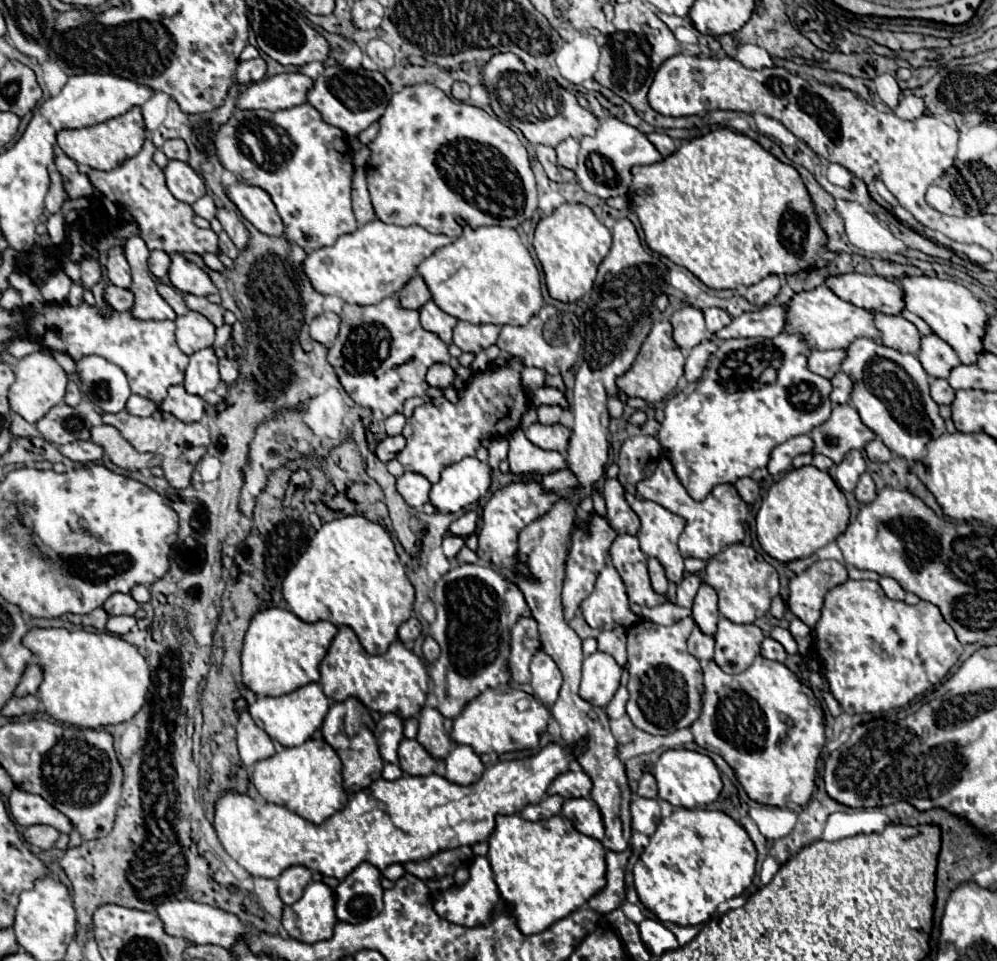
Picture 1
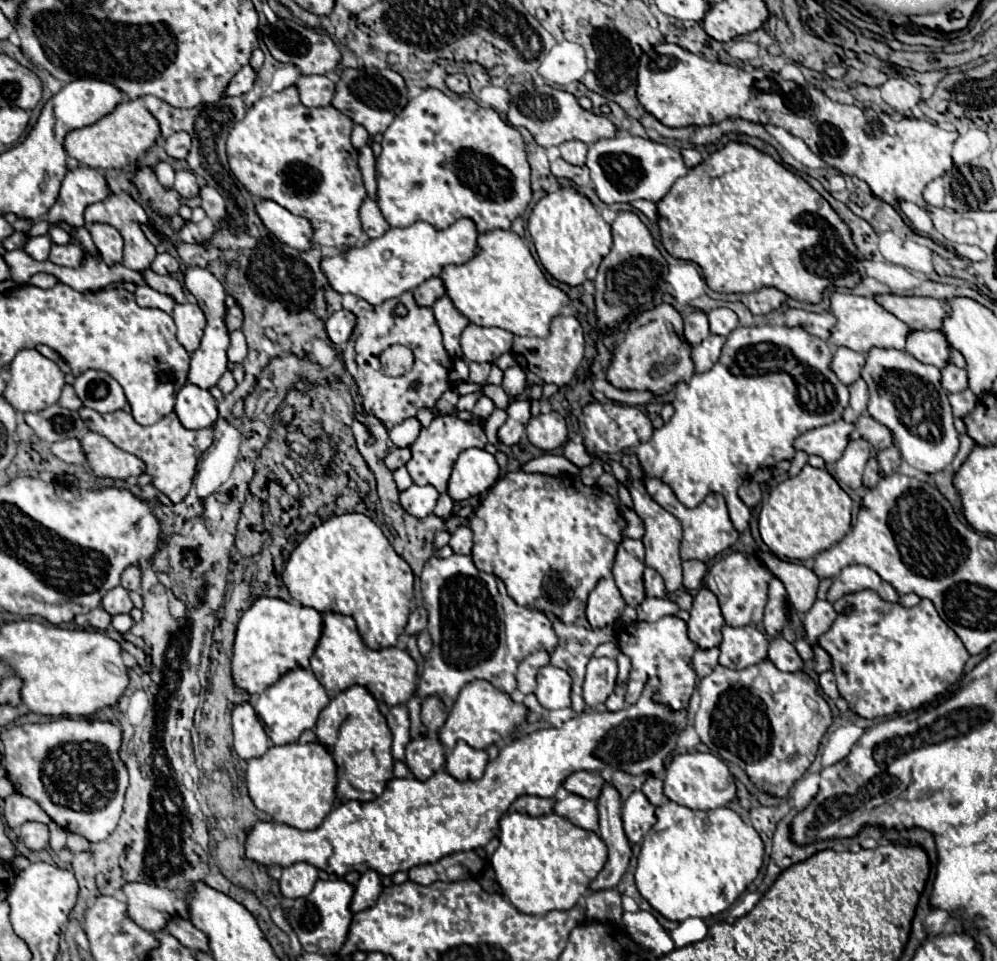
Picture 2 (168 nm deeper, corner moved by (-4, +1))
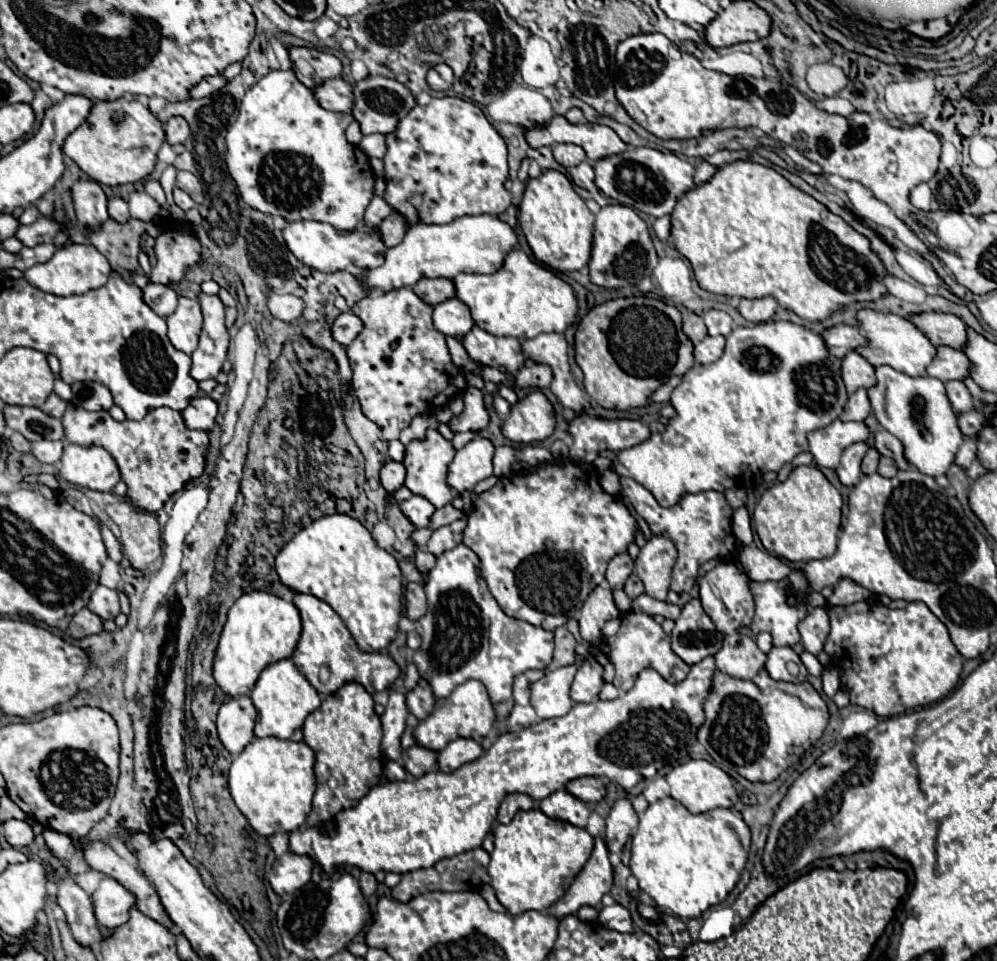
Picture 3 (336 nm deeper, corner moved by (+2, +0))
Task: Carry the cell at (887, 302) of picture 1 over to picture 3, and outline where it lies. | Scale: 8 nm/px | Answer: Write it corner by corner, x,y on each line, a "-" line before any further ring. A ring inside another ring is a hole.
923,313
923,315
911,315
909,319
923,331
923,335
933,345
949,345
955,349
963,349
965,345
965,323
957,315
947,313

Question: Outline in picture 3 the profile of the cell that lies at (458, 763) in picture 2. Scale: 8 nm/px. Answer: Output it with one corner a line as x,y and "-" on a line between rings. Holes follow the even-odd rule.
455,739
451,741
443,751
439,751
437,765
443,773
455,771
455,767
461,767
463,763
471,763
483,755
483,749
473,739

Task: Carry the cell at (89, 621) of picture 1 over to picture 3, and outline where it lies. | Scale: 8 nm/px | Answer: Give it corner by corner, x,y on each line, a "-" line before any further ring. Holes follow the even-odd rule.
83,607
69,623
69,635
75,639
101,633
101,631
103,631
103,619
99,619
99,615
89,611
87,607

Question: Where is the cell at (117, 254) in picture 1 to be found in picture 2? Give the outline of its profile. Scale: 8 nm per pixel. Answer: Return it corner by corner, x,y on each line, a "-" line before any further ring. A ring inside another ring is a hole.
95,222
95,224
87,226
87,230
105,262
115,264
115,262
123,260
123,238
111,224

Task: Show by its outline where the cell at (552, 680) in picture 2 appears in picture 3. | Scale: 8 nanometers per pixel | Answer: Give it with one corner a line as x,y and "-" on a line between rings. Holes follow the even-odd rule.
579,663
555,671
545,671
543,679
531,685
531,707
541,719
563,717
573,707
569,687
573,683
577,667

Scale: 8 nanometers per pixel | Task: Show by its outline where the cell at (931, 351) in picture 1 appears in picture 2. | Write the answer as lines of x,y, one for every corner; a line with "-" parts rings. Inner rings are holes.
949,364
945,370
941,370
941,384
947,392
963,392
967,390
967,372

